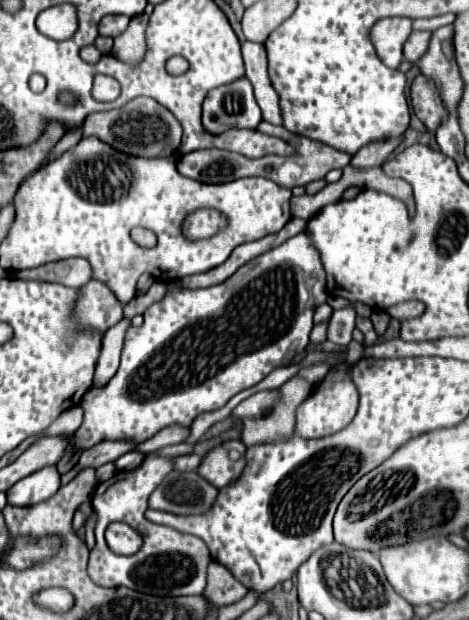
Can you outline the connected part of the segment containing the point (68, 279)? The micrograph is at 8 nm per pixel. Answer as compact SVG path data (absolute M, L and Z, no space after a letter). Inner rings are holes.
M62 259L62 261L48 263L36 269L20 271L18 277L54 281L54 283L62 283L68 287L82 287L92 279L92 267L86 259Z

